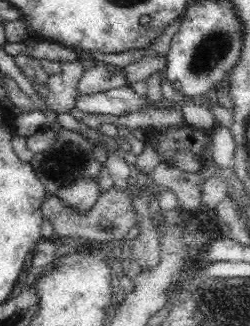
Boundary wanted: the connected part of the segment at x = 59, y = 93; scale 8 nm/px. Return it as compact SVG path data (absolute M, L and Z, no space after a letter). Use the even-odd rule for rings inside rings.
M58 60L61 72L50 75L48 80L50 96L44 98L45 106L53 112L65 113L75 107L75 96L78 94L77 85L84 70L79 61Z

